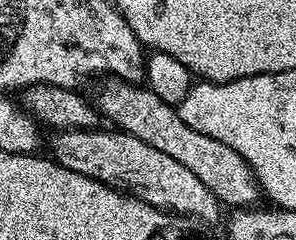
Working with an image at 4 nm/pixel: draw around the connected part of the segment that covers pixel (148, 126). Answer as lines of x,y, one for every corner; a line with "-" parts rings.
106,78
105,83
97,91
95,106
102,120
110,119
112,126
119,131
126,131
131,137
139,137
139,141
147,141
147,145
167,153
167,157
179,161
186,169
191,169
222,205
229,209
252,207
258,202
259,188
253,171
231,149
231,145
223,145
223,141
215,141
215,137
207,137
207,133
199,133
199,129
191,129
183,117
179,117
176,106
159,97
147,85
129,83
125,79

